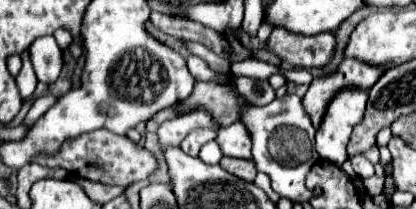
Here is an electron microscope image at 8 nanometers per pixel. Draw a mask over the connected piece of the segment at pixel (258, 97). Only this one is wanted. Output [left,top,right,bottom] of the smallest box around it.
[236,76,276,106]

